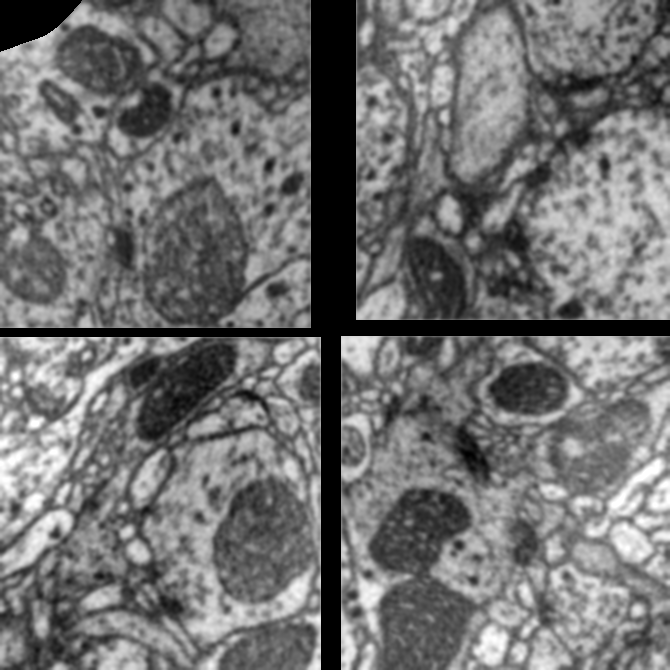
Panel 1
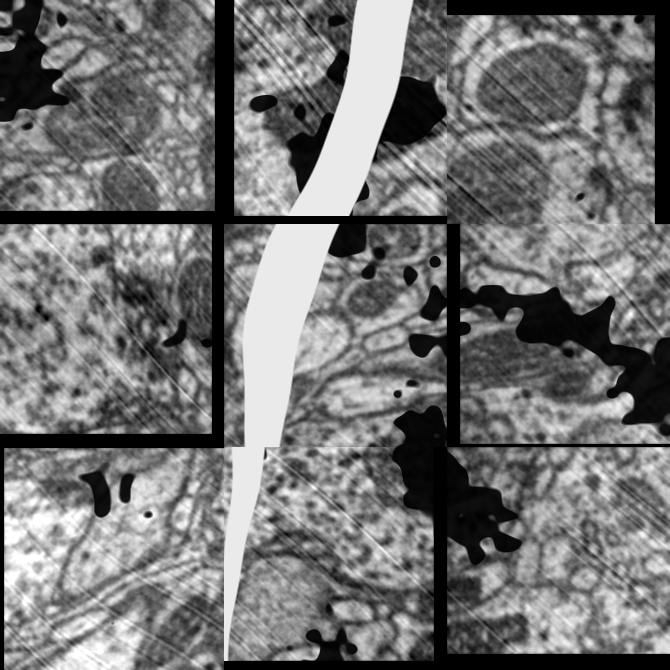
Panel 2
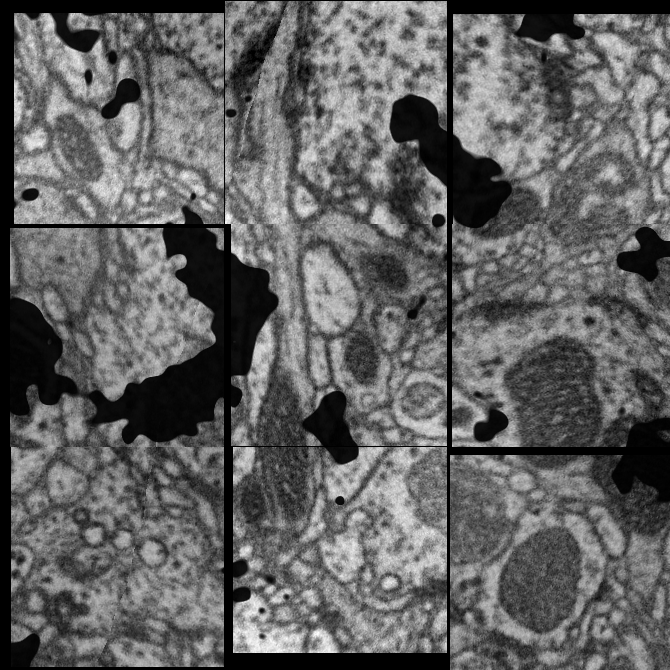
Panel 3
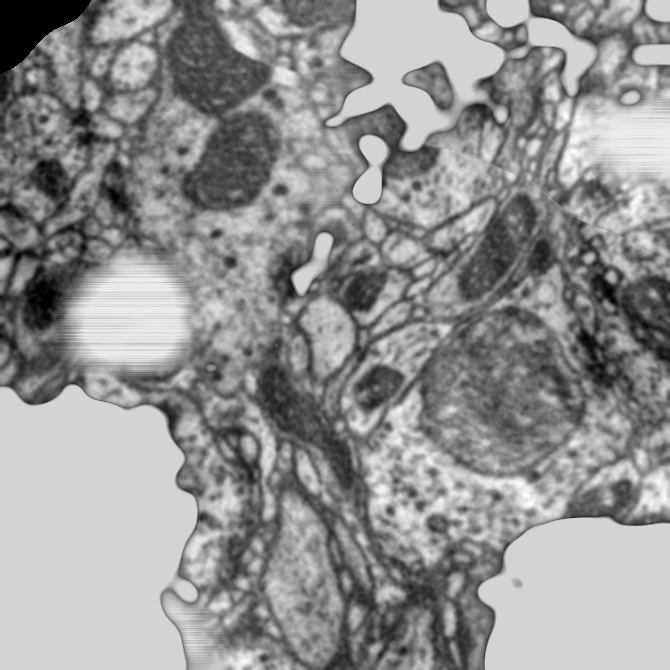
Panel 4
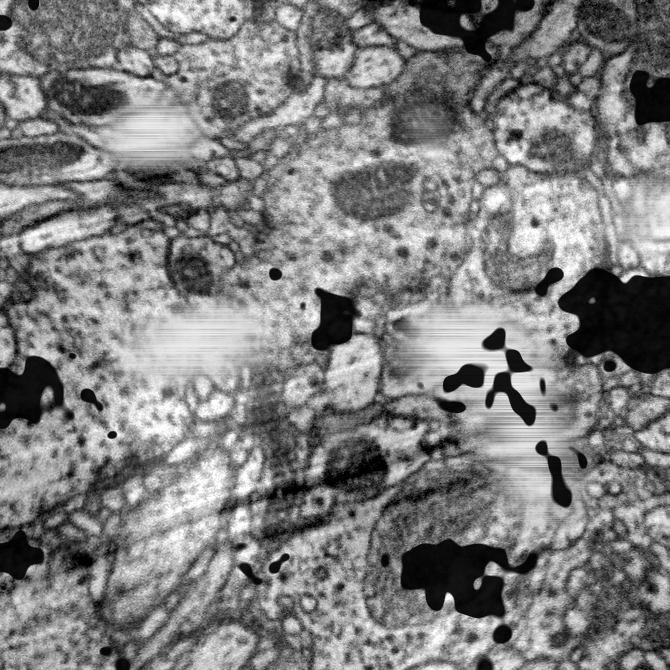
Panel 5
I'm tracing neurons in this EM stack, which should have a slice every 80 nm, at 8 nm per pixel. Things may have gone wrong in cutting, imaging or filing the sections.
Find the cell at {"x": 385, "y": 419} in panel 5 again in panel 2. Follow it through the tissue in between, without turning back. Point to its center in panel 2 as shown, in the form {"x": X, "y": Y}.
{"x": 345, "y": 397}

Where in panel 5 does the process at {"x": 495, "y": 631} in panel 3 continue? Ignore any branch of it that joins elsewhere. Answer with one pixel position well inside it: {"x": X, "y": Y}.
{"x": 533, "y": 126}

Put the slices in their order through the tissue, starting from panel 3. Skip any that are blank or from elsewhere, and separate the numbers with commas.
3, 2, 1, 4, 5

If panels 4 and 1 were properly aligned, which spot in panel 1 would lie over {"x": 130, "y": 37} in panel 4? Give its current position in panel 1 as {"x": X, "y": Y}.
{"x": 481, "y": 669}

